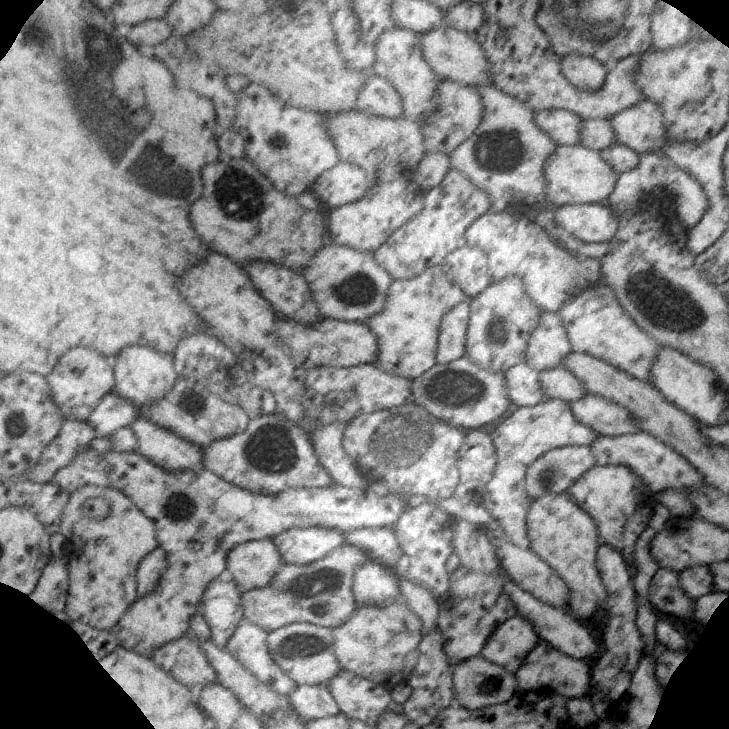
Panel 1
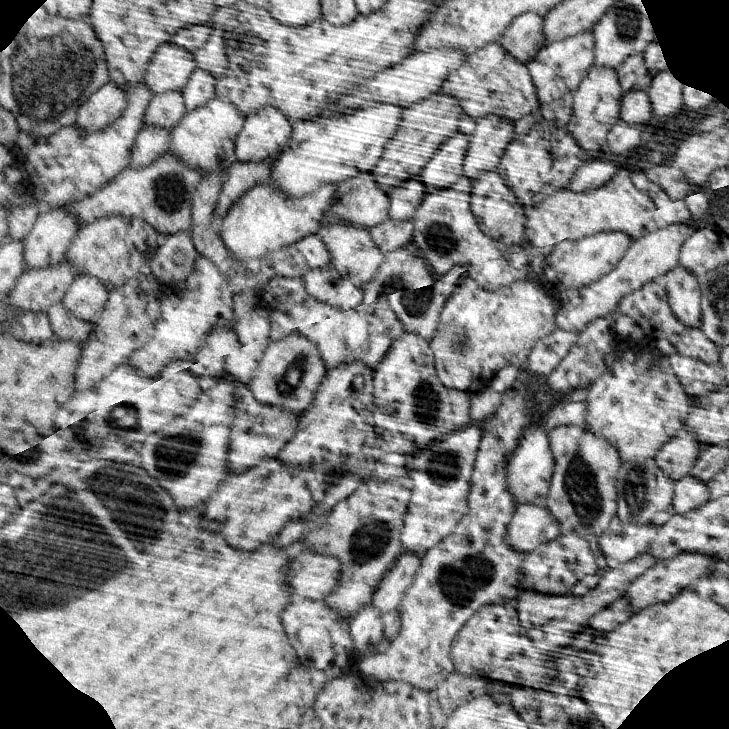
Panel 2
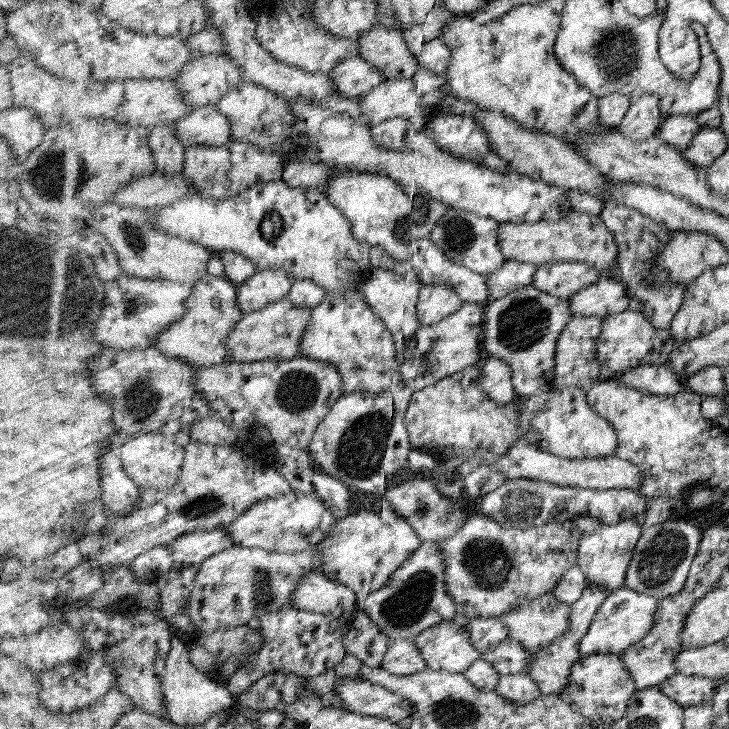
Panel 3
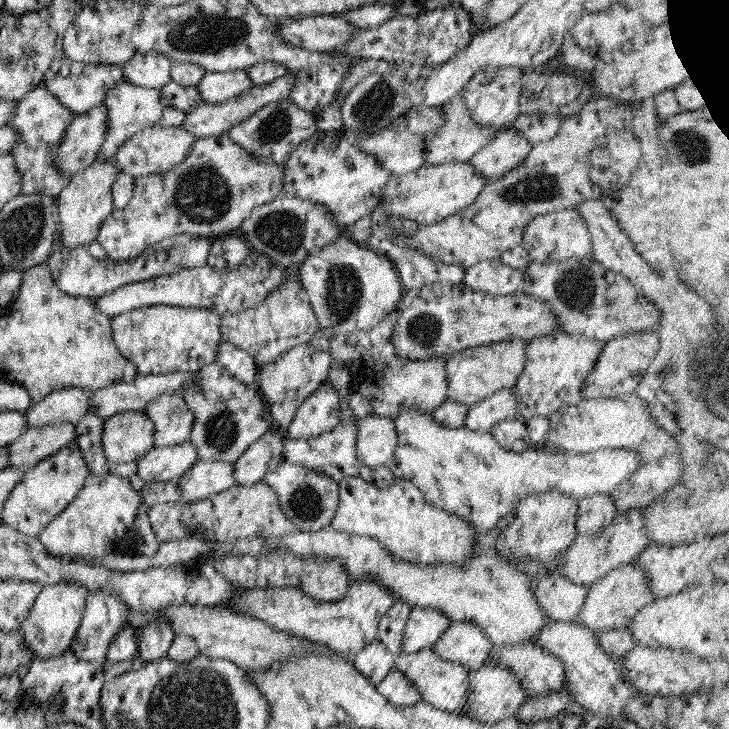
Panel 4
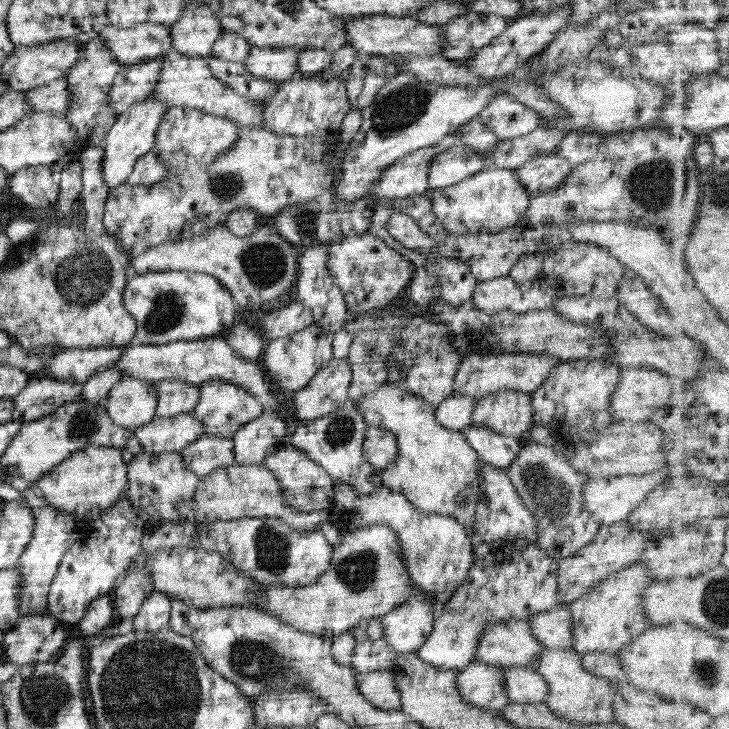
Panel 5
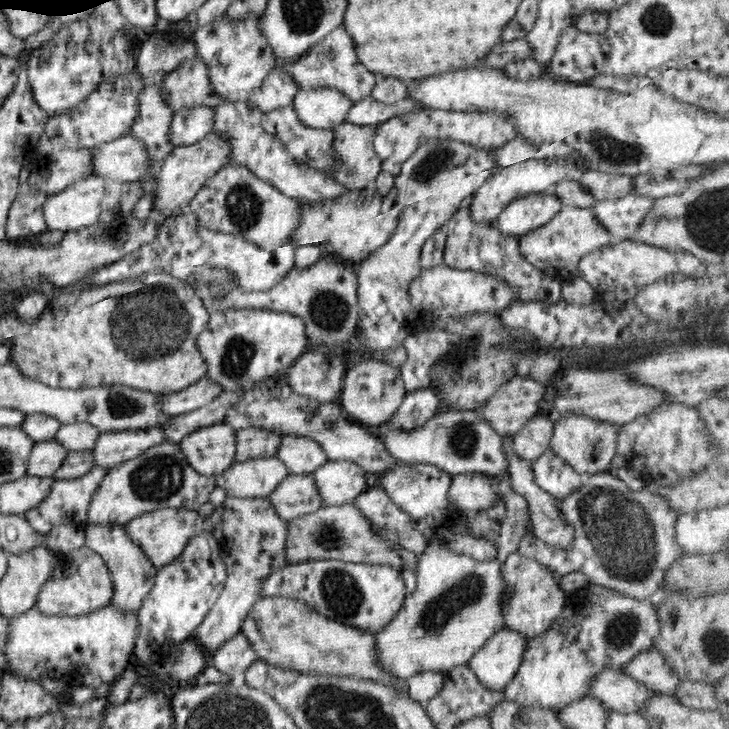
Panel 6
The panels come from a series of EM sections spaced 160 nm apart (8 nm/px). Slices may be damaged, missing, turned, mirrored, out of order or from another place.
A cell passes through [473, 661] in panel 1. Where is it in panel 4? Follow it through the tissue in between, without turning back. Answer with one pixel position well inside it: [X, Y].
[27, 225]

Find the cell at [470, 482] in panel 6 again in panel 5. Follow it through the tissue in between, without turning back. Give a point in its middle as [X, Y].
[381, 449]

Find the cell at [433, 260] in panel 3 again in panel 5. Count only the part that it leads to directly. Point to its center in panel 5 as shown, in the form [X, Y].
[336, 442]

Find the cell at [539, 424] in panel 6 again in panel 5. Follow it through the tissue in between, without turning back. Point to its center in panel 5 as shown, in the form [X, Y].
[456, 413]

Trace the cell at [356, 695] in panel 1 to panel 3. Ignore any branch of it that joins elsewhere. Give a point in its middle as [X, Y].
[485, 632]

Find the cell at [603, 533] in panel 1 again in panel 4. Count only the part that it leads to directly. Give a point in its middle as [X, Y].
[128, 436]

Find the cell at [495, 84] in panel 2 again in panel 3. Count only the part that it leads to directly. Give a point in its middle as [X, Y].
[638, 238]

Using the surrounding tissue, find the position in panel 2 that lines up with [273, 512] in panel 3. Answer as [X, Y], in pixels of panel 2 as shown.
[412, 520]

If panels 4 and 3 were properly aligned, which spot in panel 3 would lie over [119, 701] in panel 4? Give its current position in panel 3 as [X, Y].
[683, 83]

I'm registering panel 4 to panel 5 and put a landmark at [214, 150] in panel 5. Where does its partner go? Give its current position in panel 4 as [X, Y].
[189, 170]

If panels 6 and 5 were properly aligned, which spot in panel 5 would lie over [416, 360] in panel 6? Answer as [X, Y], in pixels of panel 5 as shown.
[349, 316]

